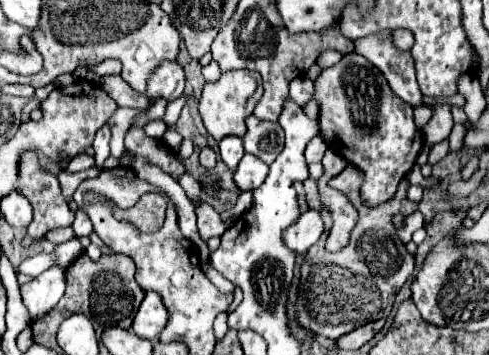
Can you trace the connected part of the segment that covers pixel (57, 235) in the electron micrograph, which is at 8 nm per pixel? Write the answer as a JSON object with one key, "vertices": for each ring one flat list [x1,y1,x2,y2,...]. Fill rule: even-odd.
{"vertices":[[69,226,69,228,57,228,57,230,51,230,51,232,47,234,47,238,49,238,53,244,63,244,63,242,71,240,73,236,75,236,75,232,73,232,71,226]]}

